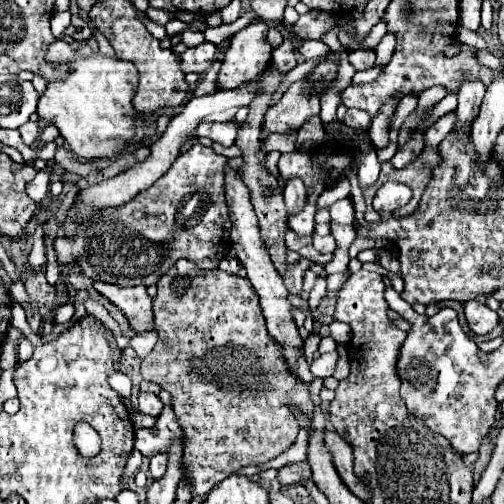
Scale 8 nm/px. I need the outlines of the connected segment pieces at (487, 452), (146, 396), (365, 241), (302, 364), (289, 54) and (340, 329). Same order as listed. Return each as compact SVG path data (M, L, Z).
M486 436L479 447L479 458L473 464L473 473L474 473L474 485L477 485L477 482L480 480L483 471L487 467L489 460L494 451L494 444L491 442L488 436Z
M141 392L137 400L139 400L139 412L141 414L151 414L151 416L157 418L161 414L161 410L163 410L161 400L151 392Z
M356 237L353 244L349 248L349 256L351 258L357 257L361 250L372 249L375 247L375 241L370 238Z
M299 352L299 358L297 358L297 376L303 380L303 382L311 382L313 380L313 374L309 370L309 364L305 362L305 354Z
M285 40L283 46L275 48L273 50L273 56L271 56L271 62L279 68L279 72L289 72L297 66L297 60L295 60L295 52L293 52L293 42L291 40Z
M333 320L329 324L329 336L339 342L339 344L349 344L351 342L351 328L345 324L345 322L339 322L339 320Z

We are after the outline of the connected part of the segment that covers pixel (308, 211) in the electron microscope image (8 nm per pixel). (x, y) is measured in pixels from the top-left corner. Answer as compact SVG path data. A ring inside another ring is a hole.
M319 184L319 186L315 188L315 192L307 198L305 210L289 218L289 228L295 230L299 236L313 234L313 226L315 226L315 220L313 220L313 216L315 216L315 202L317 202L317 198L319 198L321 192L323 192L323 186Z

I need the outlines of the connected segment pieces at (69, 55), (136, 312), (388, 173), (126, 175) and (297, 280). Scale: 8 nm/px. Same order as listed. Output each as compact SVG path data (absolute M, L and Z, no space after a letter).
M55 40L49 44L47 62L69 66L69 74L63 80L47 82L47 88L39 98L39 118L53 122L73 154L79 158L93 160L111 158L117 154L135 134L131 98L137 88L137 68L133 62L111 58L101 52L79 56L77 48L65 40Z
M93 280L97 292L107 296L117 308L121 308L135 332L145 332L153 326L153 310L151 310L151 296L147 294L145 286L113 286L107 282Z
M425 146L423 152L419 154L419 158L415 158L413 162L409 162L409 166L405 166L405 170L393 170L393 164L387 160L381 164L381 174L379 174L379 180L373 184L373 186L367 186L367 188L361 188L363 190L363 198L365 198L365 204L367 204L367 210L365 210L365 220L369 222L379 222L381 216L379 212L373 210L373 196L377 192L377 188L381 184L385 184L387 180L395 180L395 182L401 182L401 184L407 184L411 190L413 190L413 198L399 210L395 210L395 218L405 218L407 214L415 214L417 212L417 206L419 206L419 200L433 176L433 168L439 166L443 162L441 154L439 154L439 148L431 148L431 146Z
M241 86L241 88L237 88L237 90L217 90L215 94L209 94L209 96L191 98L191 100L183 106L181 114L177 114L177 116L169 122L169 126L167 126L167 130L161 134L161 138L151 144L151 154L149 154L143 162L137 162L133 168L129 168L129 170L117 174L117 176L111 178L111 180L101 180L101 182L97 182L97 184L91 184L91 186L79 190L79 194L77 194L77 198L75 198L75 206L83 206L83 204L85 204L85 206L95 206L97 210L101 210L103 206L123 206L123 204L127 204L135 194L139 194L141 190L149 188L159 176L163 176L163 174L169 170L169 166L177 160L177 156L179 156L179 152L181 152L181 146L183 146L185 142L193 140L193 132L195 132L195 128L197 128L201 122L227 122L229 118L233 118L233 116L237 114L237 110L239 110L241 106L247 106L259 90L261 90L259 86Z
M301 258L301 260L295 262L295 264L287 264L287 270L285 270L285 274L283 274L281 278L283 278L283 282L285 282L285 286L287 286L287 290L289 290L291 294L299 294L299 292L301 292L303 274L305 274L311 266L313 266L313 262L311 262L309 258Z

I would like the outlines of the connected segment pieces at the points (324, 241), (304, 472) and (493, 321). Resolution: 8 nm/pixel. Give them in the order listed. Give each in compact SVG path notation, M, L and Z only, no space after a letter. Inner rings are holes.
M313 236L313 248L317 252L333 252L335 250L335 238L333 236Z
M303 460L303 462L295 462L295 464L287 464L279 470L279 476L277 480L281 484L295 484L295 482L301 482L301 478L311 478L311 468L309 468L309 462Z
M477 300L465 302L465 316L467 316L467 322L469 322L471 330L475 334L481 334L481 336L491 332L499 324L497 312L489 310L485 304L481 304Z

